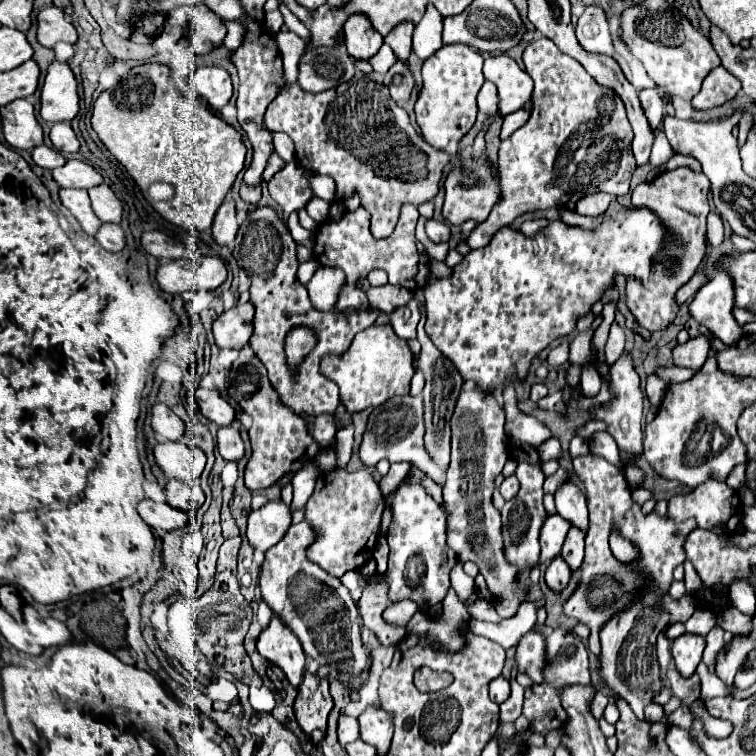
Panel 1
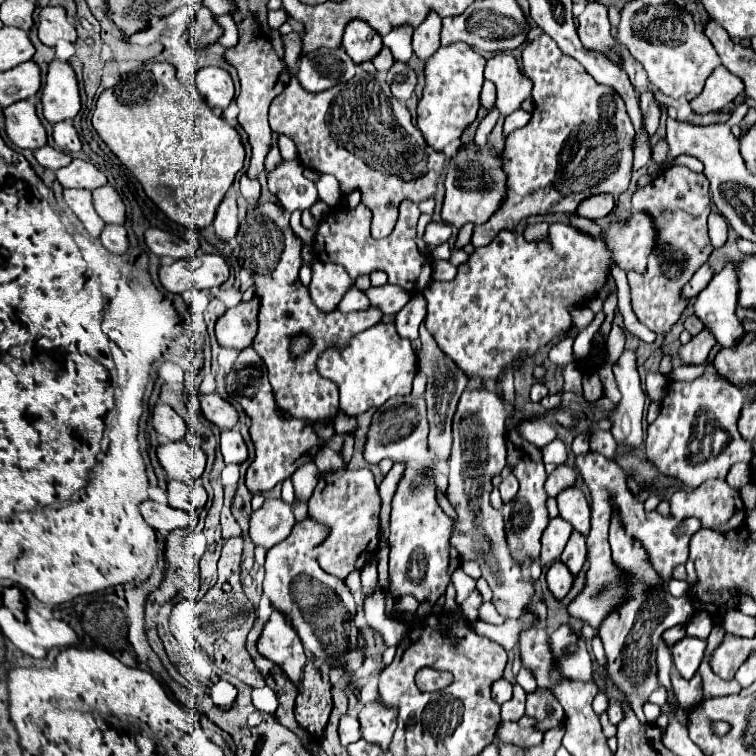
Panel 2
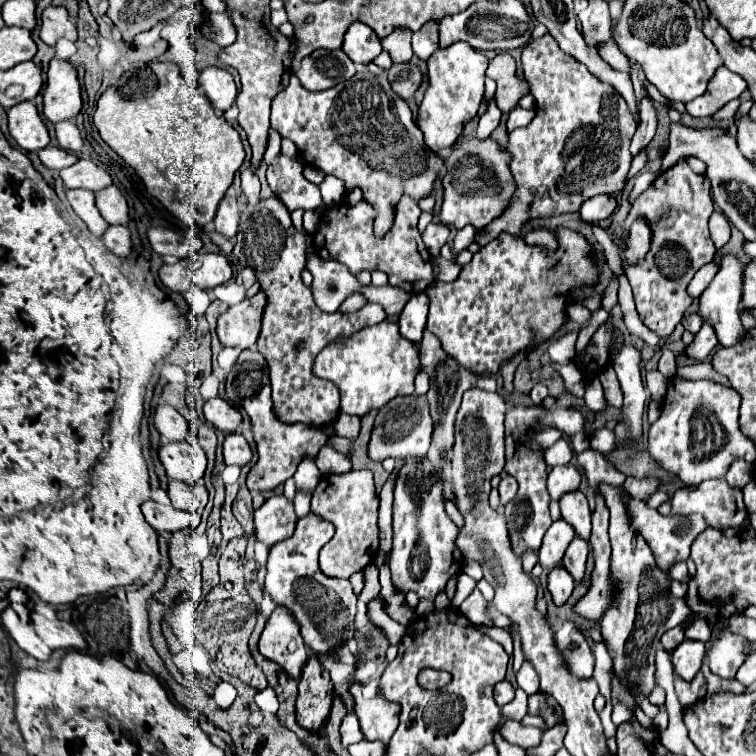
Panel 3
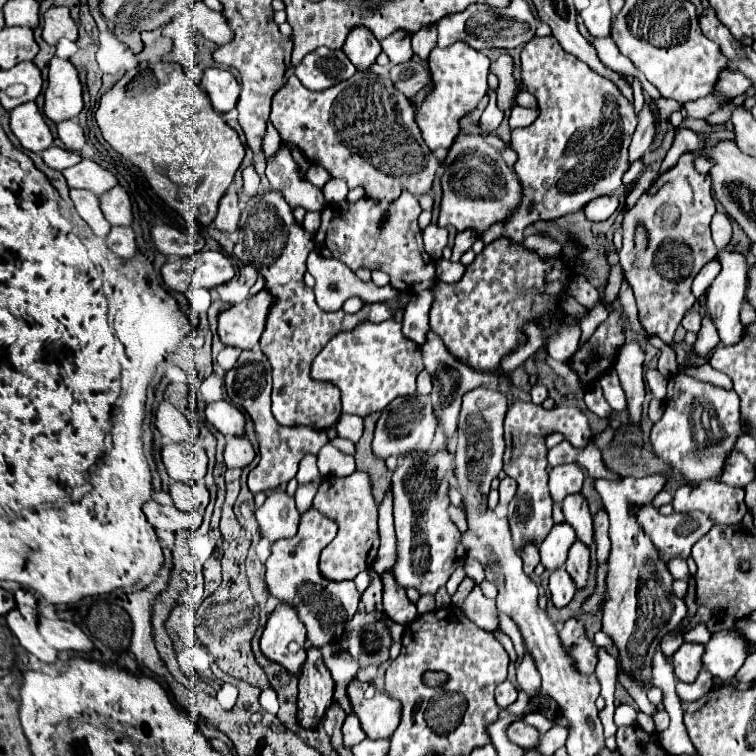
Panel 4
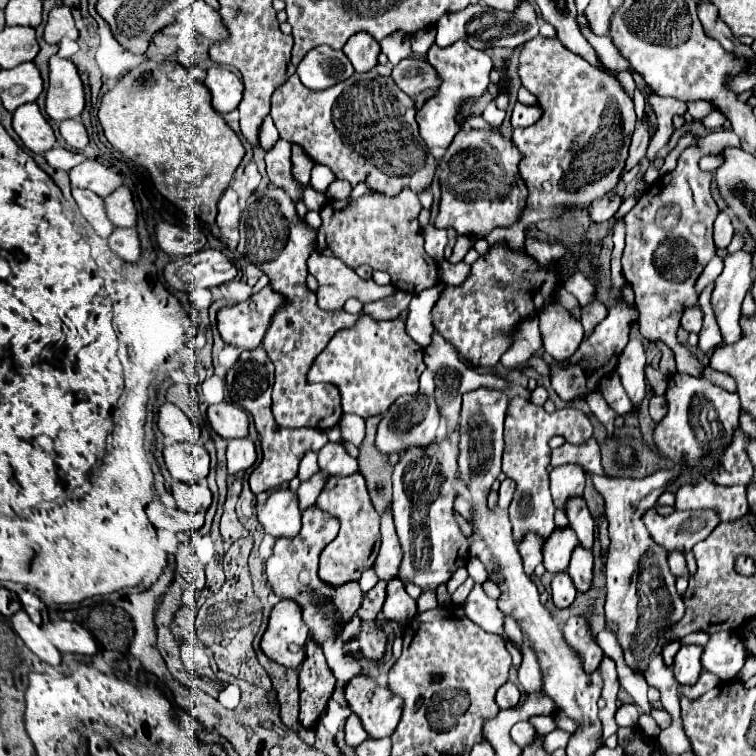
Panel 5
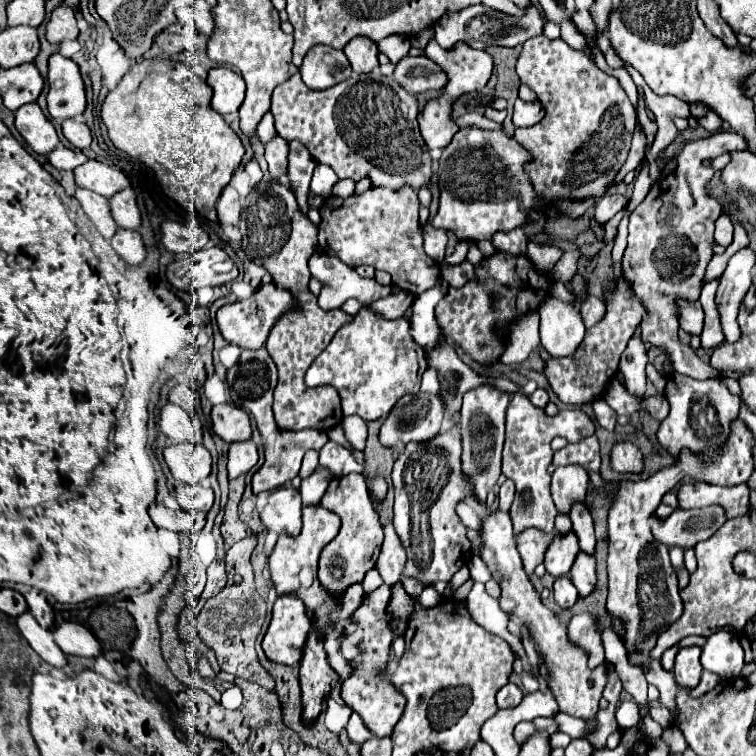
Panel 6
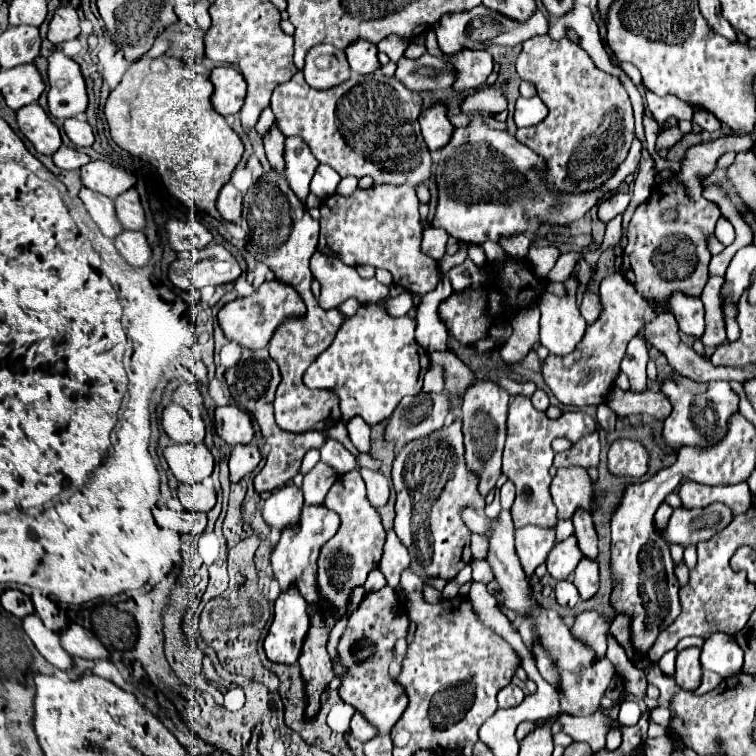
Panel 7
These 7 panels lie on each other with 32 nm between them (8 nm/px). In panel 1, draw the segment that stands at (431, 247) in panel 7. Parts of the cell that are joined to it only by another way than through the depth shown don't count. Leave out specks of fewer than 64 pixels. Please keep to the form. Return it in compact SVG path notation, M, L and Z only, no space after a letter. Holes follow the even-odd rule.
M428 220L426 222L426 234L432 242L448 242L450 238L450 228L444 222L436 222L436 220Z

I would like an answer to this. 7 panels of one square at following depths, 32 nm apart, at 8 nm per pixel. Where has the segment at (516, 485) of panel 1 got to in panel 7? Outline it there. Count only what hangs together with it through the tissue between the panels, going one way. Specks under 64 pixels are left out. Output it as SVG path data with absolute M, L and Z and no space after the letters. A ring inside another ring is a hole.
M510 480L500 488L500 500L502 500L502 510L510 510L514 502L514 484Z

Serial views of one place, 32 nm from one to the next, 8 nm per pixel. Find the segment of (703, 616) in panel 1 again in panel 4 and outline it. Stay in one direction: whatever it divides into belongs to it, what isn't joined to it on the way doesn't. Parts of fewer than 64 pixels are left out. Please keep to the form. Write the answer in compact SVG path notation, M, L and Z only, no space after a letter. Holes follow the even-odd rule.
M696 624L694 628L690 628L686 634L684 634L684 640L686 642L700 642L700 644L706 644L708 640L710 640L710 632L708 632L708 628L706 628L706 624Z

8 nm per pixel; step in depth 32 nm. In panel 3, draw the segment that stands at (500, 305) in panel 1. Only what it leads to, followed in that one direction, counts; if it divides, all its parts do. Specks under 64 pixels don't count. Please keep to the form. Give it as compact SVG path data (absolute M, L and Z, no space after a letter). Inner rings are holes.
M636 218L632 222L632 226L628 228L626 238L612 234L612 242L618 248L622 264L630 264L630 266L642 264L644 256L650 250L650 244L652 244L652 228L650 228L648 220ZM564 226L554 228L554 238L558 248L548 250L544 246L526 244L522 236L502 232L488 246L482 246L472 256L470 264L462 266L460 276L454 282L434 282L426 288L430 298L426 328L440 340L444 352L448 352L448 356L452 356L460 366L476 376L496 376L504 362L520 352L538 348L568 324L566 306L574 298L576 290L598 284L598 248L590 244L580 232Z

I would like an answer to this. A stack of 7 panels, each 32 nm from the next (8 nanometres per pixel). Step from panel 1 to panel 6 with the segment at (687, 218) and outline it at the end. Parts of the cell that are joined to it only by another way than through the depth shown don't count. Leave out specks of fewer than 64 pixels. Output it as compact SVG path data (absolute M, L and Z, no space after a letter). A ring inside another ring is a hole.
M714 132L708 138L702 138L702 140L686 144L686 148L678 156L676 170L670 176L666 176L670 186L664 188L662 182L654 182L650 192L646 194L646 198L632 210L630 222L628 222L628 246L626 246L624 258L622 258L624 280L630 282L636 298L642 302L644 312L646 312L642 322L640 322L642 340L648 342L648 344L654 344L658 348L664 348L672 358L674 370L680 372L680 374L686 374L690 378L696 378L696 380L706 380L706 378L718 376L722 372L710 368L710 364L702 362L694 354L692 348L684 346L678 340L678 304L676 304L676 300L688 300L688 302L698 300L700 288L702 288L704 270L706 270L710 258L714 256L714 250L712 250L712 244L714 244L714 238L712 238L714 222L716 222L716 218L720 216L722 210L720 210L720 204L714 198L704 196L704 194L708 194L708 182L714 176L714 170L712 168L704 168L702 160L708 158L708 156L726 154L728 150L744 150L744 138L736 136L736 132Z

